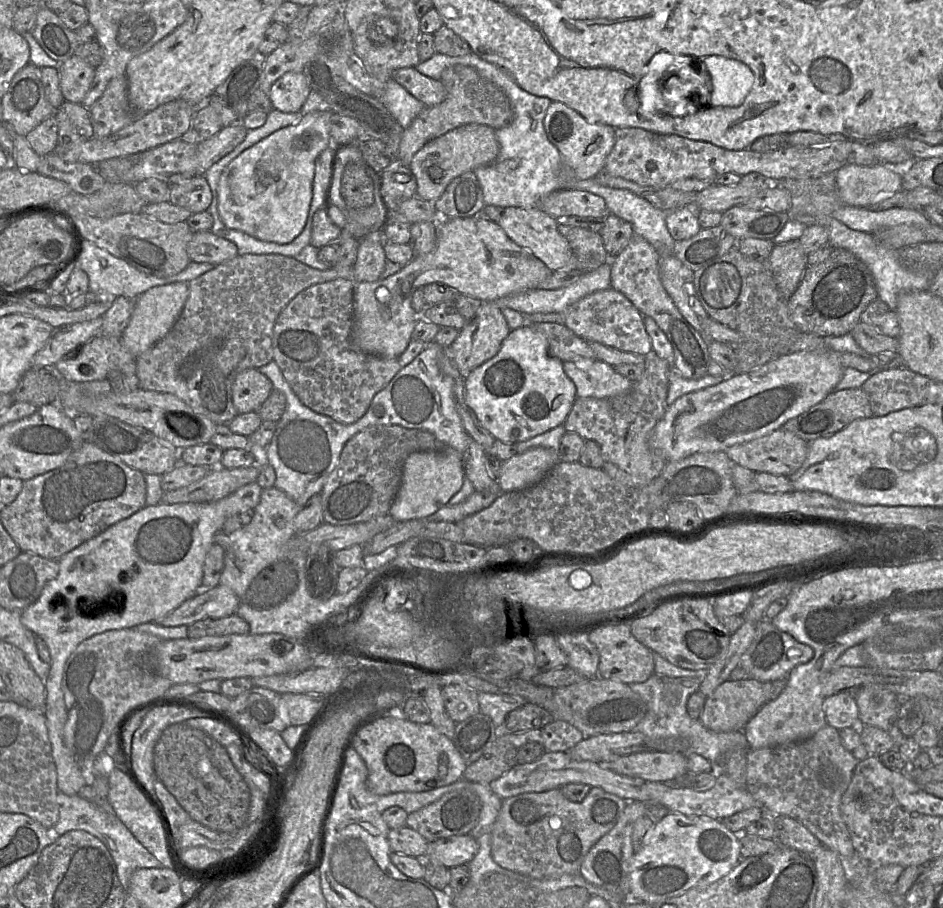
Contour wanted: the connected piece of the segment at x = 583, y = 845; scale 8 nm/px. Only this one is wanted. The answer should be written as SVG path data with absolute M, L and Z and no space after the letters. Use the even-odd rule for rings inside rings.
M591 787L581 802L570 801L560 788L508 797L492 827L491 856L500 867L532 879L578 874L589 850L616 825L626 803L600 787Z

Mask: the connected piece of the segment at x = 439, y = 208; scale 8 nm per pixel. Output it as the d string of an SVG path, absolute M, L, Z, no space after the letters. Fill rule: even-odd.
M468 171L454 178L433 204L440 218L468 218L480 215L485 204L475 172Z

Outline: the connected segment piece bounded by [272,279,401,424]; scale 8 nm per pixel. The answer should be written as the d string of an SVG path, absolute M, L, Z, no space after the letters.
M336 279L312 285L297 294L278 315L273 328L273 361L302 404L342 424L360 419L376 393L385 388L401 369L398 359L383 358L359 350L352 340L355 283Z

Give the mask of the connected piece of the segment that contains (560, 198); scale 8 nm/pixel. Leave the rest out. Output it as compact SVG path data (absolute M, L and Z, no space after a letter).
M555 190L544 196L537 207L556 220L567 216L605 218L609 213L605 200L584 190Z

